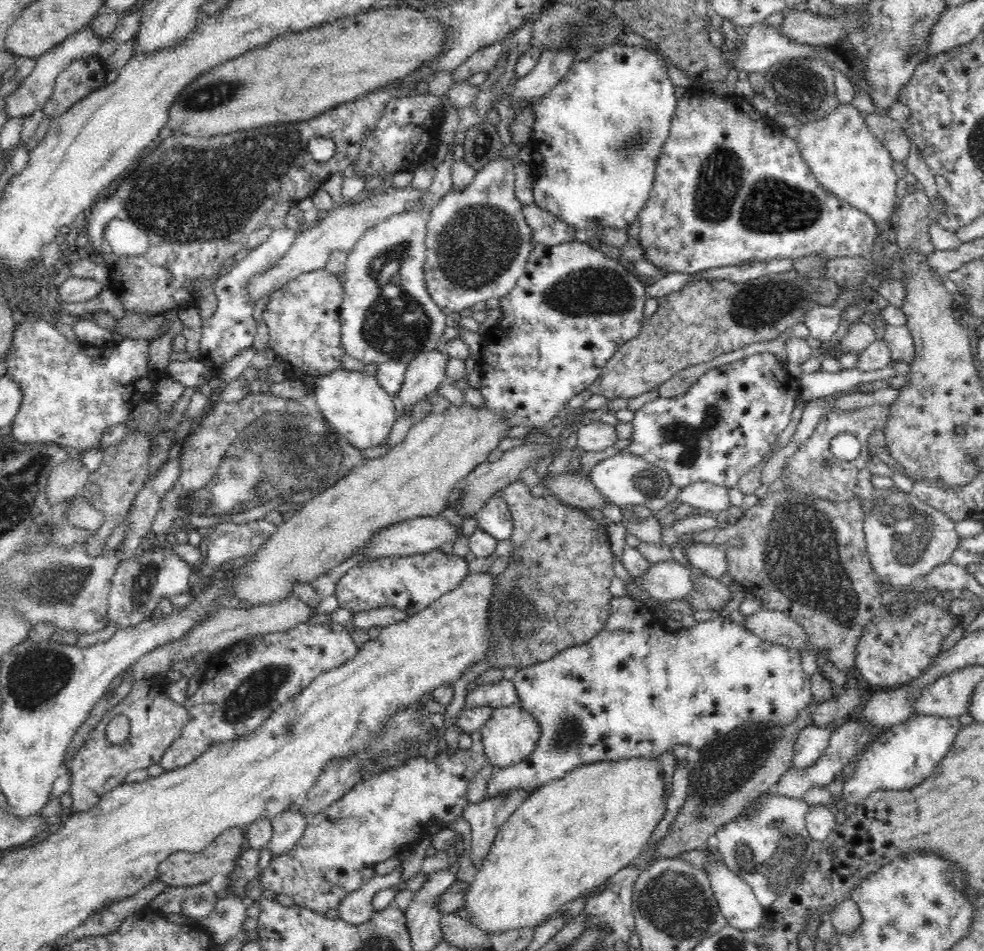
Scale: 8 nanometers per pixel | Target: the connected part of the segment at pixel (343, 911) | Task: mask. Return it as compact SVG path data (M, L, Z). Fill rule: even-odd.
M401 865L390 874L377 875L374 880L362 885L358 890L346 895L340 902L336 915L348 924L364 924L374 914L372 900L379 890L401 885Z

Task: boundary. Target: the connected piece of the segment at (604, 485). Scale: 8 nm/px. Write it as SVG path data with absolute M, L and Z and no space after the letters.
M626 452L602 460L589 472L588 477L598 491L620 509L630 509L635 505L644 505L653 498L663 498L672 485L671 478L663 468L644 460L641 456Z

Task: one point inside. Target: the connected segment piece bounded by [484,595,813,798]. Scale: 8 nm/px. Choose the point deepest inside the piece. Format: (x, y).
(636, 690)

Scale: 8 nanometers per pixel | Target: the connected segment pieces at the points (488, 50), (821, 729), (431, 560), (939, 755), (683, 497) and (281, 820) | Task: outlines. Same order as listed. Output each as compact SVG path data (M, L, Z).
M501 42L498 44L492 44L474 52L472 56L466 58L456 68L453 73L454 82L462 82L462 80L468 80L476 72L492 72L494 68L501 64L501 57L503 56L504 46Z
M812 724L805 726L799 732L793 748L792 765L795 770L804 770L822 758L830 744L832 733L828 727Z
M434 549L426 554L392 556L354 566L338 580L335 595L339 606L348 608L350 612L359 613L391 606L413 614L454 590L469 574L464 557L455 554L447 556L440 549Z
M913 713L906 722L887 728L860 755L854 777L843 784L844 800L858 807L871 792L906 790L922 784L950 752L961 727L959 717Z
M700 481L681 488L677 498L682 504L715 516L731 506L728 489L725 486Z
M295 805L293 808L271 819L273 833L267 847L273 858L290 852L292 846L305 833L309 817L308 814L302 814L299 807Z

